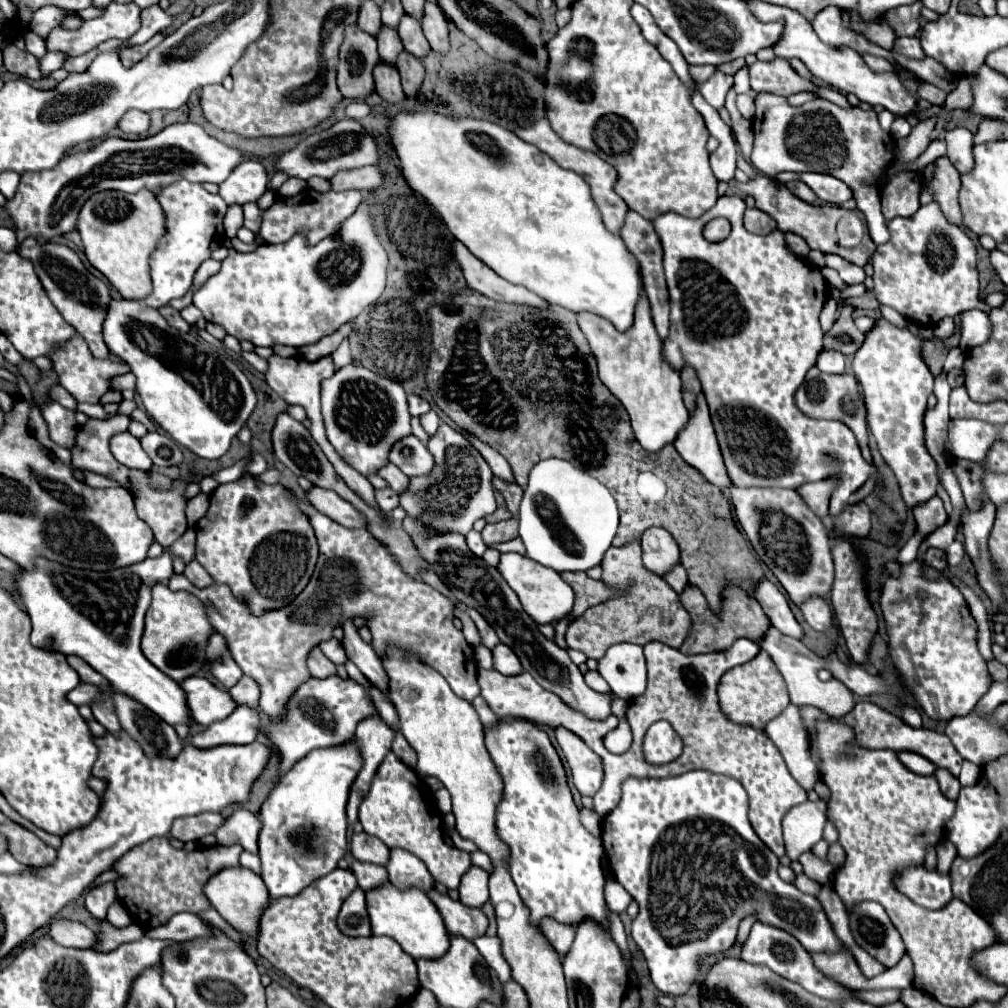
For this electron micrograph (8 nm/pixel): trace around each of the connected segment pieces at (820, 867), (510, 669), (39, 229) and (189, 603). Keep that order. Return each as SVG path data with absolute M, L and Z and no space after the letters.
M813 852L801 854L799 862L803 864L803 870L805 870L805 874L809 878L813 878L815 882L819 882L823 886L829 886L831 884L831 880L833 880L833 866L831 864L825 864Z
M497 644L493 648L493 666L505 676L515 676L515 674L523 672L523 666L521 666L517 654L509 646L503 646L503 644Z
M177 122L143 140L107 138L87 152L65 154L65 158L53 170L23 174L15 198L9 200L5 208L15 222L17 242L25 240L27 236L47 242L53 236L67 234L75 228L81 206L95 192L149 190L157 194L163 186L175 184L179 180L221 184L233 172L233 168L245 160L247 156L239 148L223 144L215 136L207 134L201 126L193 122Z
M153 586L153 602L145 616L145 634L141 640L141 650L147 658L173 680L183 682L189 676L195 676L201 666L207 662L207 642L215 634L215 628L209 620L205 604L189 592L173 592L169 586Z

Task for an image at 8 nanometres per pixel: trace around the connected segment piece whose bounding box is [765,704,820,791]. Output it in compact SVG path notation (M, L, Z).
M790 704L775 720L769 722L765 732L785 758L791 776L806 791L812 790L820 776L816 764L809 758L809 736L798 708Z

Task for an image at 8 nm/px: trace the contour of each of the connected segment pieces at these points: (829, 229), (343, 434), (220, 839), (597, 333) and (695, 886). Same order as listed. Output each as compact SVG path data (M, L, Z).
M755 172L753 178L749 178L749 182L741 184L737 182L737 188L745 194L745 196L753 196L757 202L757 208L767 212L771 218L777 218L777 228L785 230L785 232L793 232L799 234L801 238L805 238L805 242L809 244L811 250L819 250L819 252L831 252L831 254L839 254L841 258L857 264L857 266L865 266L869 256L875 252L875 244L869 238L869 234L865 232L863 242L855 248L843 248L837 240L837 232L835 232L835 224L839 220L839 206L833 204L825 204L825 206L811 206L807 202L801 202L795 194L791 194L791 190L785 184L777 184L777 180Z
M343 366L331 378L323 380L321 402L327 440L335 452L363 476L375 476L379 468L389 462L393 444L411 434L411 414L403 386L363 366Z
M241 808L231 818L225 820L225 824L215 832L215 836L217 836L217 844L223 846L239 844L247 852L257 852L259 832L261 832L261 820L249 810Z
M641 294L641 304L637 304L635 312L635 324L629 332L619 334L611 322L595 314L577 314L577 322L597 360L601 382L623 402L641 448L649 454L657 454L667 444L673 444L679 432L687 426L689 412L681 398L679 372L675 372L661 358L661 338L653 330L647 296Z
M693 770L693 772L685 772L681 776L673 776L673 778L627 778L623 784L621 784L621 804L625 804L625 820L627 826L631 826L635 832L623 832L619 830L619 804L617 808L607 814L607 820L603 820L603 846L605 846L605 856L607 856L607 862L609 862L609 868L611 868L611 874L615 876L615 880L633 896L633 900L639 904L639 914L637 918L633 920L633 940L637 942L637 946L641 948L645 960L647 960L647 966L649 966L649 974L651 974L651 980L653 984L665 992L665 994L671 994L671 996L679 996L679 994L685 994L693 984L695 984L695 978L697 974L701 972L701 966L705 962L705 958L713 956L713 954L719 954L719 952L725 952L727 948L733 946L735 942L735 936L737 936L737 928L739 924L749 918L749 916L755 916L759 922L763 924L769 924L769 926L775 926L775 928L781 928L789 934L793 934L807 952L811 954L835 954L839 950L845 950L847 946L839 940L839 936L835 934L821 902L815 898L815 896L809 896L809 894L803 894L801 890L797 890L793 884L789 882L783 882L777 874L777 868L779 868L779 860L777 856L759 840L759 836L755 834L749 818L747 818L747 792L743 790L743 786L733 780L733 778L727 778L727 776L719 776L719 774L713 774L713 772L705 772L705 770Z

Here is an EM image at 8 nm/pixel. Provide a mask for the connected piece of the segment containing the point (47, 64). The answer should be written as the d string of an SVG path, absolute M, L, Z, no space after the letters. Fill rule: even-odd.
M47 52L45 54L45 58L41 58L39 60L39 64L41 64L41 72L43 72L43 76L49 76L53 70L57 70L57 68L61 68L63 66L63 60L65 60L65 56L59 52Z

